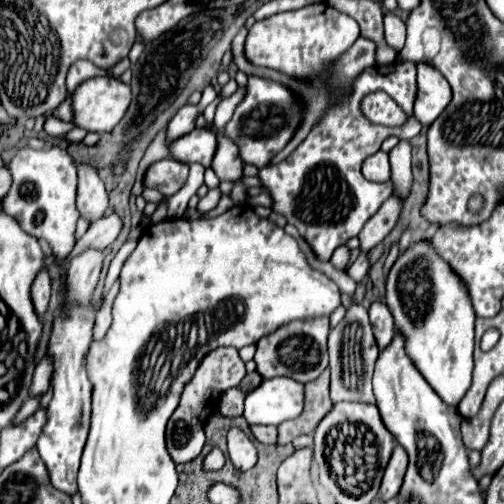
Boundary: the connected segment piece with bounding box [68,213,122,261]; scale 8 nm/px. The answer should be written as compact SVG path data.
M114 213L106 219L100 219L100 221L94 221L90 225L90 229L86 231L86 235L76 243L74 251L70 253L68 261L72 257L76 257L84 247L96 247L96 249L106 249L122 231L122 219Z

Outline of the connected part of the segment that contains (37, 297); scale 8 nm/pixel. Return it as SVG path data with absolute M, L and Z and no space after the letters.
M42 269L36 275L36 281L32 283L32 305L36 309L36 313L42 317L44 311L48 309L48 301L50 301L50 277L48 273Z

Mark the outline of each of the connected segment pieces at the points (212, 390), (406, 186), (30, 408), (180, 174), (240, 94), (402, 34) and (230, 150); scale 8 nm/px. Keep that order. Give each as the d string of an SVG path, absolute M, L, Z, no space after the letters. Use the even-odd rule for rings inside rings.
M218 347L204 357L200 367L196 369L196 375L186 385L182 399L180 399L180 405L172 413L168 427L166 427L166 447L168 447L168 453L170 453L174 463L188 463L200 455L200 451L204 447L204 423L206 423L206 419L218 409L216 403L218 403L220 395L226 389L236 387L244 375L246 375L244 361L238 357L238 351L234 347Z
M400 141L390 151L390 165L392 165L394 191L402 193L406 199L412 187L412 145L408 141Z
M39 395L38 397L33 397L35 399L28 399L27 401L25 401L23 403L21 409L17 413L16 417L11 422L11 426L18 425L22 421L27 419L30 415L32 415L35 411L37 411L39 408L39 403L40 403L41 397L42 396Z
M162 159L152 163L144 173L144 187L158 189L164 197L172 197L182 189L188 177L188 165L174 159Z
M240 87L234 95L226 97L226 99L218 105L218 111L216 111L214 116L214 127L216 129L222 130L224 125L232 119L236 105L240 105L240 101L244 99L244 93L246 93L246 87Z
M394 13L384 15L384 33L386 33L386 43L390 47L394 47L396 51L400 51L404 47L404 43L406 43L406 25L398 15L394 15Z
M218 133L218 147L212 159L214 173L220 177L220 181L238 181L242 177L242 159L238 155L236 143L228 137L224 137L224 133Z

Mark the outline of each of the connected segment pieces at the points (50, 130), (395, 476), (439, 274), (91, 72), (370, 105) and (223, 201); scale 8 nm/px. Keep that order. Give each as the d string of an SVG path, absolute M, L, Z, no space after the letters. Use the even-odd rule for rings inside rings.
M50 115L50 117L46 119L46 123L44 123L44 131L46 131L48 135L52 135L52 137L62 137L62 135L68 133L72 127L74 127L74 125L68 125L68 121L62 121L62 119L54 117L54 115Z
M396 445L396 449L392 451L392 457L386 465L382 483L380 483L380 493L378 495L380 495L382 501L388 501L388 499L398 495L400 483L402 483L404 473L406 473L406 467L408 467L408 455L404 453L404 449L400 445Z
M426 241L414 243L398 257L386 279L386 305L396 321L396 331L406 337L406 351L422 377L446 405L458 405L472 379L474 309L460 277L436 255Z
M76 61L70 71L68 71L68 79L66 79L66 85L68 85L68 91L72 93L82 81L90 79L97 76L107 76L110 77L112 73L108 69L100 69L96 65L92 65L90 61Z
M384 93L366 95L362 101L362 111L370 121L384 126L400 126L407 120L403 110Z
M222 194L219 205L215 209L205 213L203 215L203 218L207 219L207 218L213 218L218 215L221 215L222 213L224 213L228 209L230 209L233 205L234 204L230 198L230 196L228 194Z

